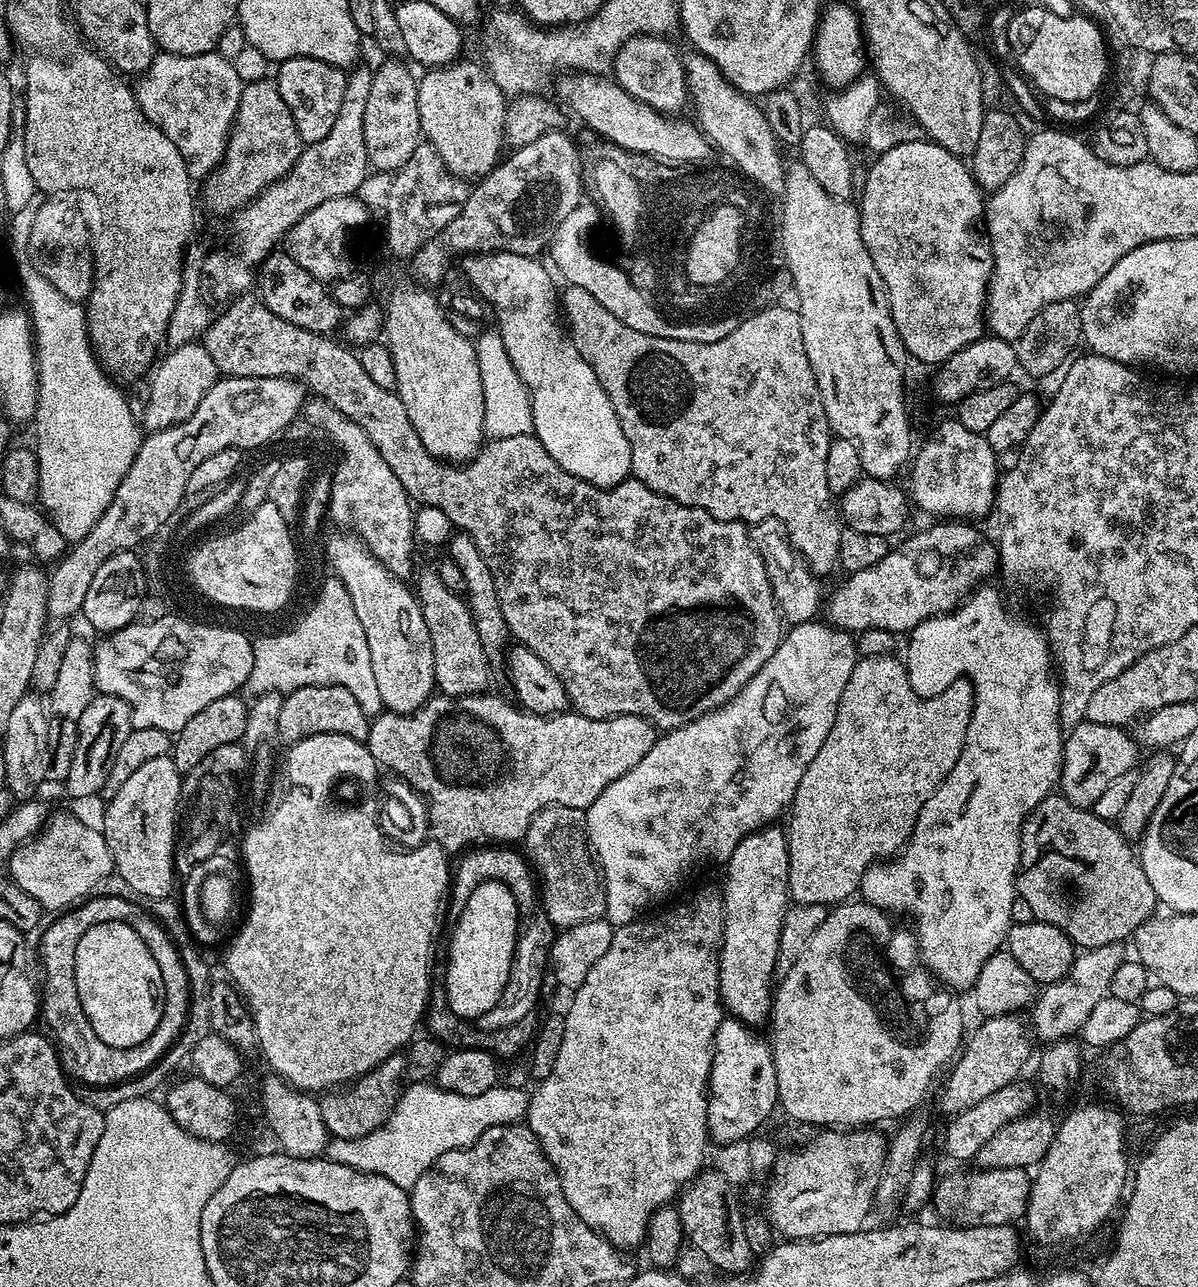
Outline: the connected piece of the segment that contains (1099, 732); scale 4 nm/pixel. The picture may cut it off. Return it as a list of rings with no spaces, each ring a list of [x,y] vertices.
[[[1080,721],[1064,738],[1064,757],[1060,767],[1059,791],[1064,799],[1079,808],[1091,809],[1094,802],[1122,774],[1133,771],[1137,766],[1141,749],[1123,727],[1102,722]]]

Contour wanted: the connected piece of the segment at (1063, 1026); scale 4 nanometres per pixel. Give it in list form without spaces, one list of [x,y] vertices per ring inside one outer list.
[[[1123,943],[1107,944],[1081,951],[1072,961],[1071,970],[1060,980],[1047,985],[1037,995],[1030,1008],[1030,1013],[1032,1012],[1030,1028],[1037,1041],[1067,1040],[1079,1033],[1086,1018],[1090,1018],[1090,1013],[1094,1011],[1094,1006],[1098,1006],[1098,1002],[1102,1002],[1102,998],[1108,995],[1110,982],[1114,982],[1114,973],[1126,959],[1124,947]]]

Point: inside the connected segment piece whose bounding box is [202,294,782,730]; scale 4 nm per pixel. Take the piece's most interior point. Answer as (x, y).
(643, 607)

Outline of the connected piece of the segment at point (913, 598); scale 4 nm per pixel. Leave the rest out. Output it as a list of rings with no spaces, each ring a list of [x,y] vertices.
[[[932,522],[929,528],[921,530],[917,536],[904,540],[900,545],[893,547],[882,558],[866,570],[858,570],[847,577],[848,581],[833,594],[827,597],[827,623],[842,632],[863,634],[869,630],[891,632],[893,634],[911,633],[922,622],[935,616],[944,616],[953,612],[959,604],[963,604],[977,588],[985,583],[984,580],[998,568],[998,548],[992,544],[975,528],[972,522]]]

